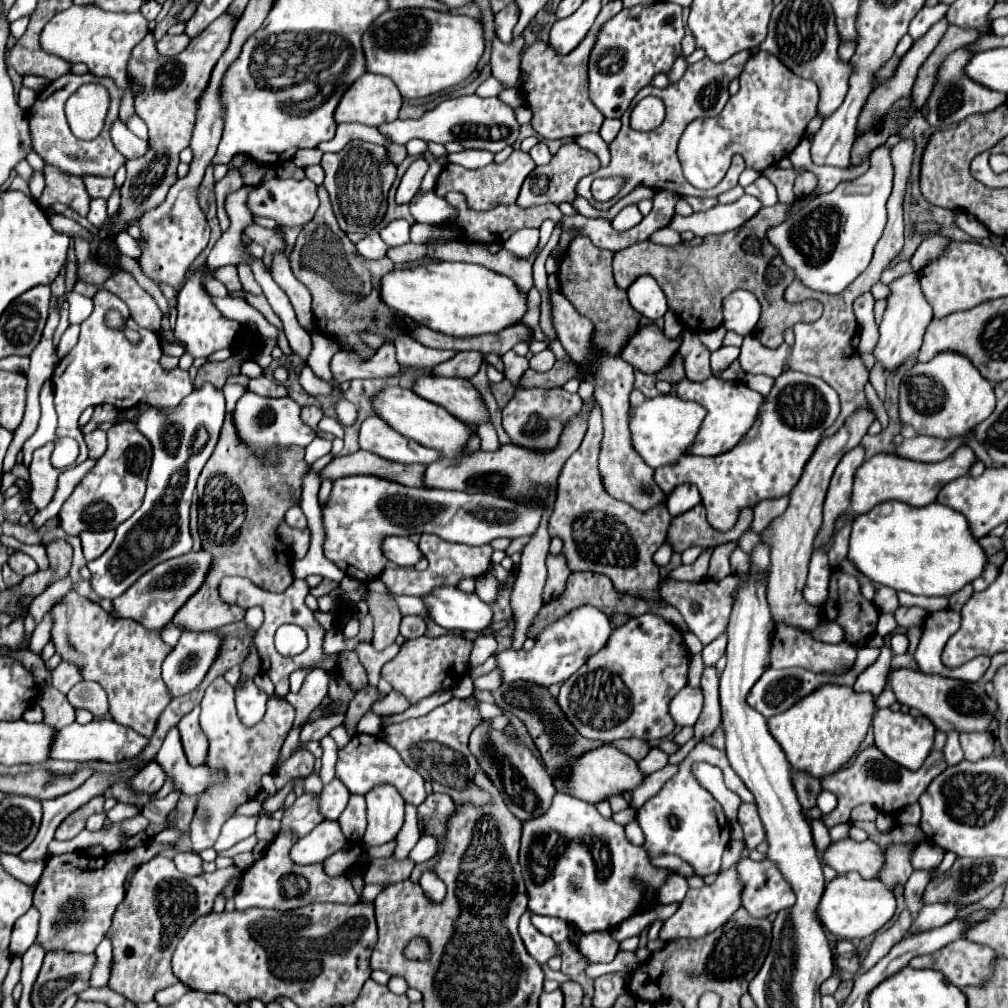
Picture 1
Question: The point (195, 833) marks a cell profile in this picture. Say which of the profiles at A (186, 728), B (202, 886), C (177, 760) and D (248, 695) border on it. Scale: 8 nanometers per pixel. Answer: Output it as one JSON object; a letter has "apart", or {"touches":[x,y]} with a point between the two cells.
{"A":{"touches":[204,733]},"B":"apart","C":{"touches":[209,767]},"D":{"touches":[238,716]}}

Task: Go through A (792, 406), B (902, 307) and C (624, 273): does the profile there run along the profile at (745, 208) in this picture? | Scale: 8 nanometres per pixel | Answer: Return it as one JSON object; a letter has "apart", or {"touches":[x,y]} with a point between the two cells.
{"A":"apart","B":"apart","C":{"touches":[733,229]}}

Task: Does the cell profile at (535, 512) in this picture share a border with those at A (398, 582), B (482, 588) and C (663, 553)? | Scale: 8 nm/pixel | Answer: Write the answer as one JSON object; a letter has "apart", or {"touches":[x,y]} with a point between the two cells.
{"A":{"touches":[457,542]},"B":"apart","C":"apart"}

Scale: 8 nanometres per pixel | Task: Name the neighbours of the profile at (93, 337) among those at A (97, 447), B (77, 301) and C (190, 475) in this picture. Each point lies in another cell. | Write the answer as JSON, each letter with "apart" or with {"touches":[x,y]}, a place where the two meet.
{"A":{"touches":[86,445]},"B":{"touches":[90,312]},"C":{"touches":[175,405]}}

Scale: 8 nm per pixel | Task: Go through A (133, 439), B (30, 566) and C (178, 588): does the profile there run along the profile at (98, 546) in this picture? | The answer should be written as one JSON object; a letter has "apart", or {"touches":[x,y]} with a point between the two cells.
{"A":{"touches":[96,531]},"B":"apart","C":"apart"}

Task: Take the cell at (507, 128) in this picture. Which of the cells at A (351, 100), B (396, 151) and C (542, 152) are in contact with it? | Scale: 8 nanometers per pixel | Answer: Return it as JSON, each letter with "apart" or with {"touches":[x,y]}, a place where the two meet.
{"A":{"touches":[387,122]},"B":{"touches":[398,143]},"C":"apart"}

